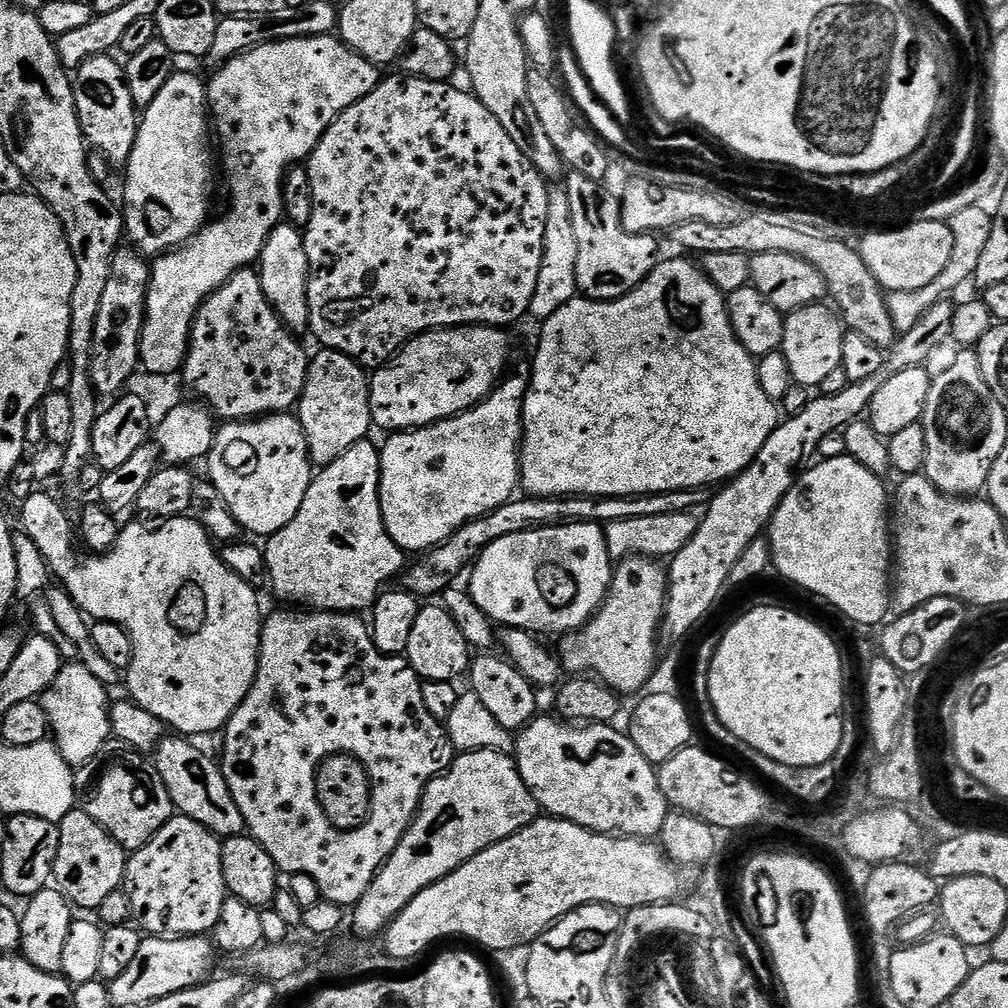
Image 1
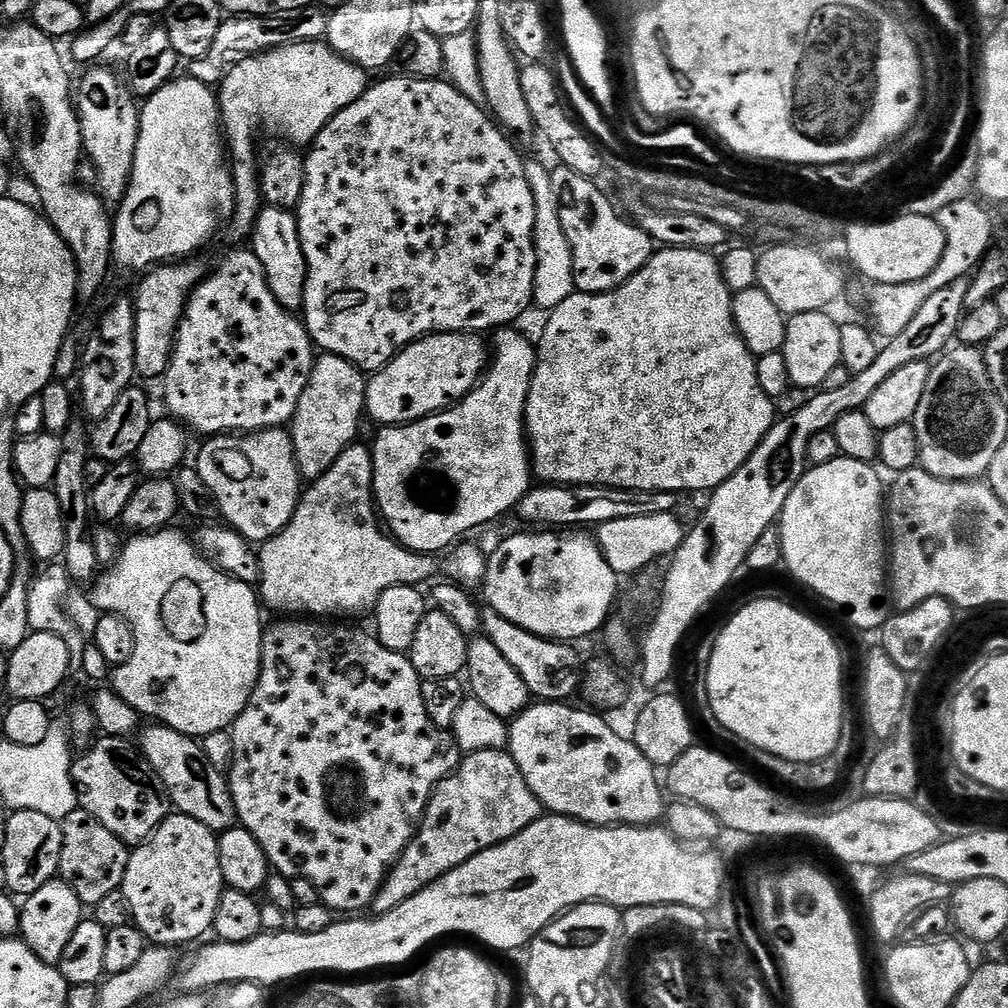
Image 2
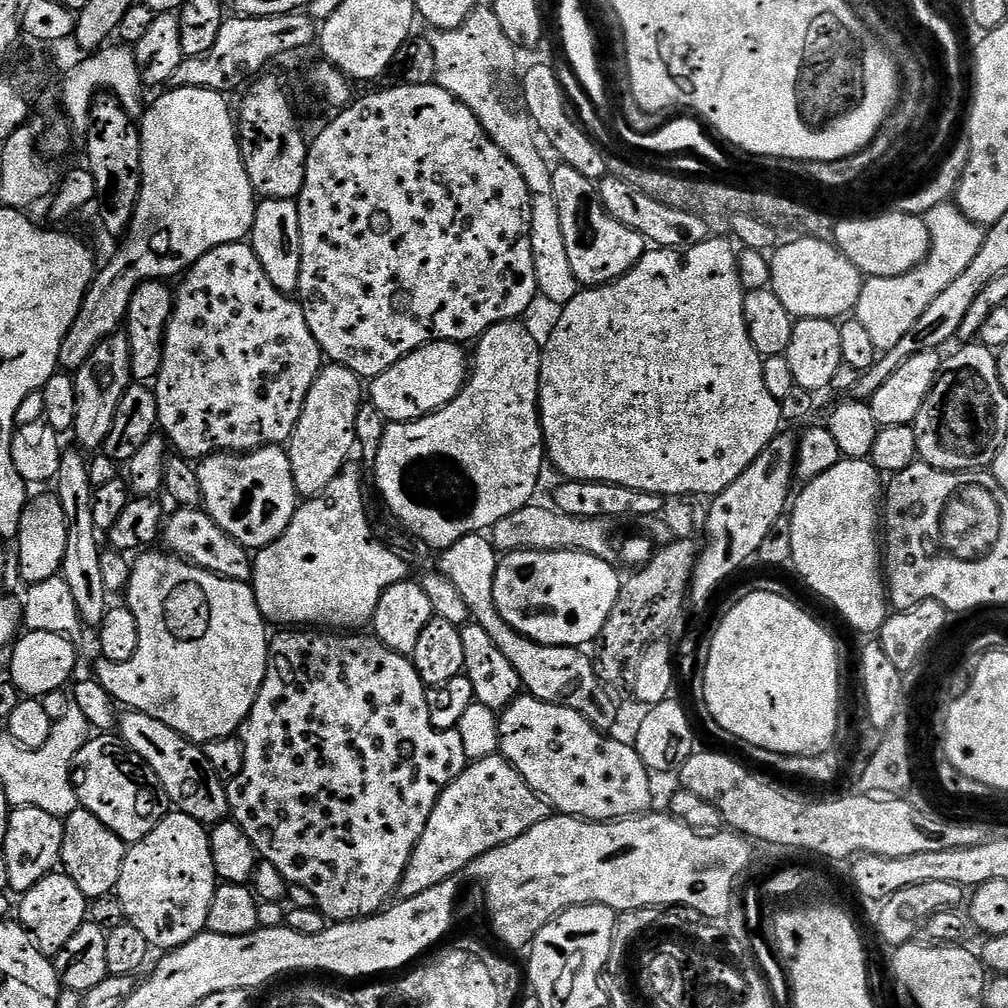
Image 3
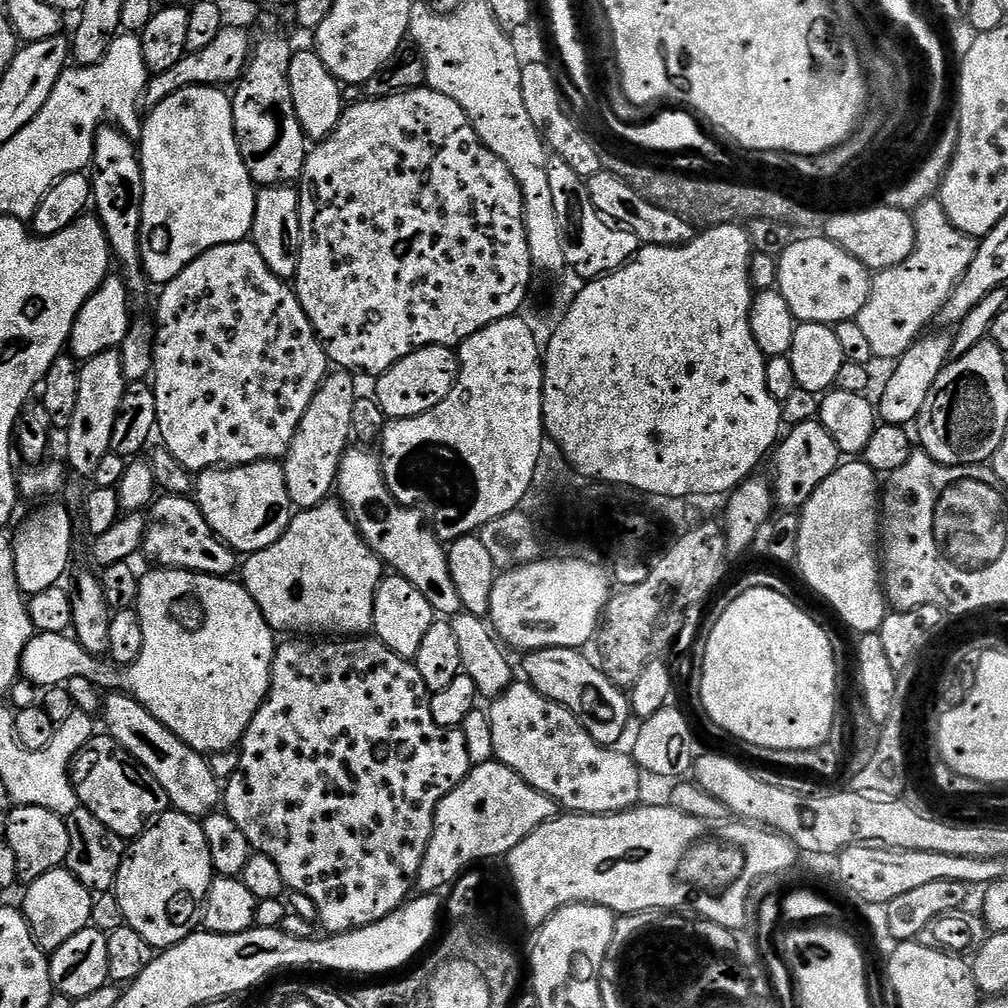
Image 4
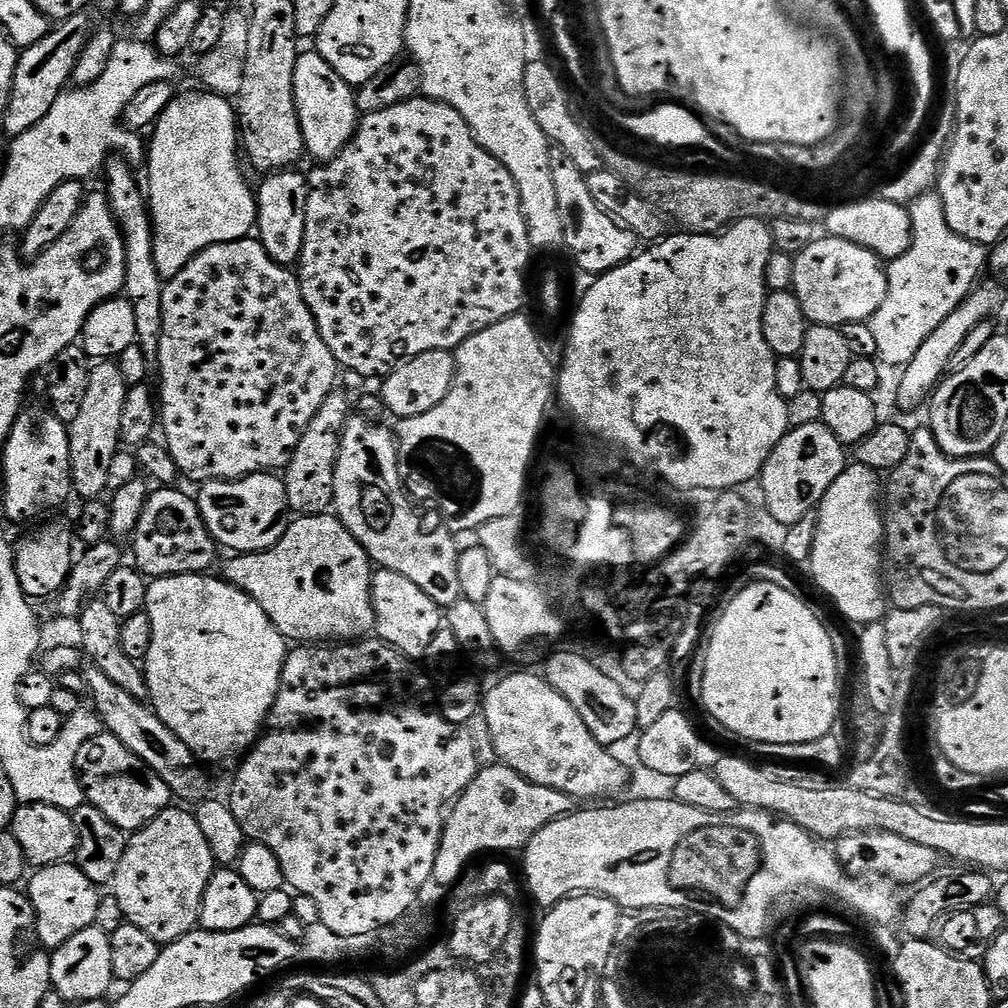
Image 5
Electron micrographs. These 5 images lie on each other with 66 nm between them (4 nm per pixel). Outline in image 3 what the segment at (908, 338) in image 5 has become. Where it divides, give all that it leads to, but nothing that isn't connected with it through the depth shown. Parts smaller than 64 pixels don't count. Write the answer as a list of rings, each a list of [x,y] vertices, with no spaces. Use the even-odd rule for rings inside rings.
[[[954,202],[939,204],[924,217],[928,233],[932,241],[930,250],[924,261],[914,270],[897,276],[869,276],[865,279],[860,297],[854,309],[854,318],[862,322],[862,326],[870,333],[870,339],[881,353],[890,351],[910,330],[914,330],[914,322],[926,314],[930,302],[959,278],[962,270],[974,262],[978,250],[982,250],[986,232],[979,224],[975,224]]]

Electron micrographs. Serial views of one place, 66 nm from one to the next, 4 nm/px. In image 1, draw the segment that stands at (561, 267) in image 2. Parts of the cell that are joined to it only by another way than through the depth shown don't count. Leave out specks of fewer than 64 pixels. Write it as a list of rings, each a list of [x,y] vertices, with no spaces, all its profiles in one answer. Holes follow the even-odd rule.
[[[556,186],[548,194],[548,217],[546,238],[542,250],[542,266],[538,269],[538,286],[534,286],[534,298],[528,307],[529,313],[540,322],[549,320],[566,302],[578,296],[578,241],[574,239],[574,226],[570,223],[570,202],[563,187]]]

